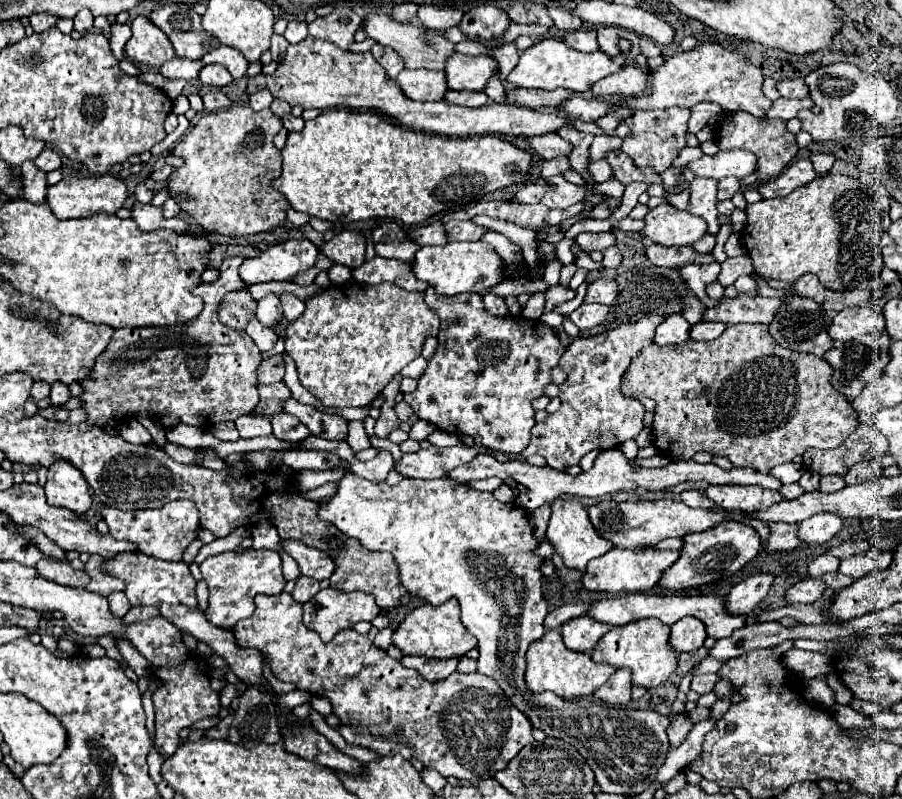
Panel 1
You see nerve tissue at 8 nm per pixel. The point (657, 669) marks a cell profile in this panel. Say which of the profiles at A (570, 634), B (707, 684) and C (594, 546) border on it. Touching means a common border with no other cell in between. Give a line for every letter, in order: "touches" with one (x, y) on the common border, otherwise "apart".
A: touches (599, 639)
B: apart
C: apart

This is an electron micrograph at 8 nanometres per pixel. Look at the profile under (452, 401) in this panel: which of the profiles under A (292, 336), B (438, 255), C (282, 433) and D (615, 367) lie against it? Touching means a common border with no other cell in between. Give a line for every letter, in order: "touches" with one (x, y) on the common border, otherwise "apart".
A: touches (432, 311)
B: touches (454, 294)
C: apart
D: touches (530, 439)

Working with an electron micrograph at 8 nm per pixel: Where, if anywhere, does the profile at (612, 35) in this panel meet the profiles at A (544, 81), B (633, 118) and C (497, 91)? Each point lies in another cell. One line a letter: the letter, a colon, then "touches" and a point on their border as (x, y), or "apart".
A: touches (605, 53)
B: apart
C: apart

